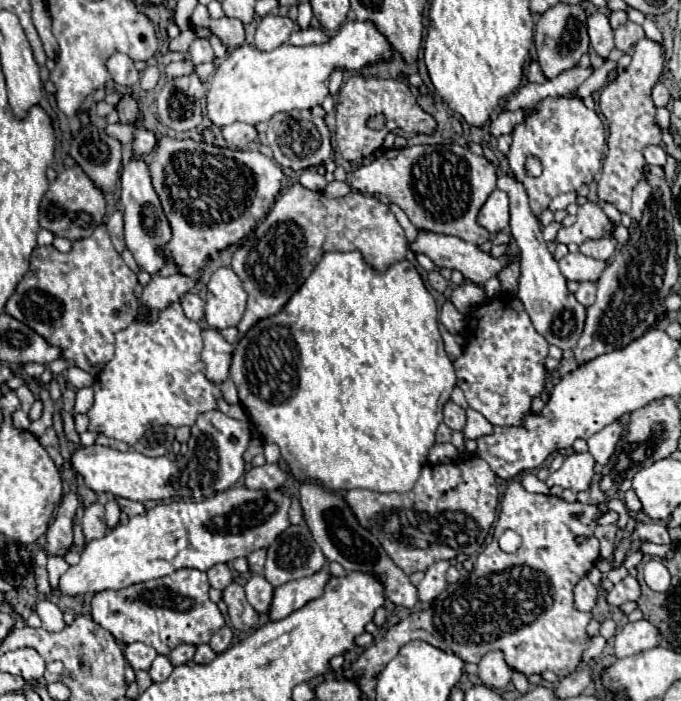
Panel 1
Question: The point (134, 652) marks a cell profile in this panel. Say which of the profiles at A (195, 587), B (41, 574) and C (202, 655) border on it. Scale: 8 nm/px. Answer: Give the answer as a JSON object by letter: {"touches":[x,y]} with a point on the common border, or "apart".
{"A":{"touches":[145,644]},"B":"apart","C":"apart"}

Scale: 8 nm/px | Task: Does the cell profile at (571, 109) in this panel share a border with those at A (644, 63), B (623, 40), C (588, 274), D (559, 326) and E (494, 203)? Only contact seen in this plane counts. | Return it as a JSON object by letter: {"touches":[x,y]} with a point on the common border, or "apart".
{"A":{"touches":[606,148]},"B":"apart","C":"apart","D":{"touches":[526,194]},"E":"apart"}

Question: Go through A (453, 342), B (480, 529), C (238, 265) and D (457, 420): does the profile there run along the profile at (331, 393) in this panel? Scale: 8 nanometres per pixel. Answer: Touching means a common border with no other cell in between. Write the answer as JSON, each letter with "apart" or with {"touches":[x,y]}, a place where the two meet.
{"A":{"touches":[444,344]},"B":{"touches":[388,492]},"C":{"touches":[313,269]},"D":{"touches":[443,409]}}

